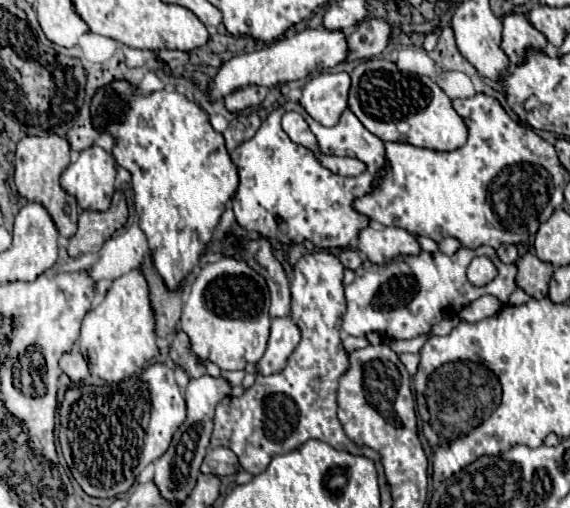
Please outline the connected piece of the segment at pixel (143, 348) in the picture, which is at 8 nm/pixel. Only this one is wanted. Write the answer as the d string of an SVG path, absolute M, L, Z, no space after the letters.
M141 268L117 278L107 290L105 300L81 324L81 352L87 352L91 372L109 384L117 384L140 373L149 360L159 354L155 334L155 312L149 300L149 286Z

